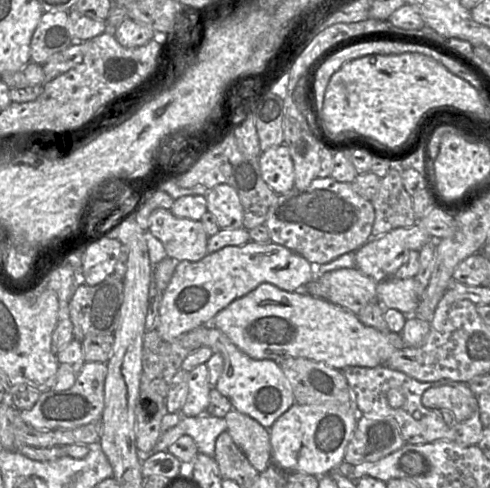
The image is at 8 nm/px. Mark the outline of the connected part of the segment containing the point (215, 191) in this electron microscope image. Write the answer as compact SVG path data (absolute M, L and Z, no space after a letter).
M228 184L209 189L206 197L207 211L212 213L220 229L243 227L243 207L237 191Z

